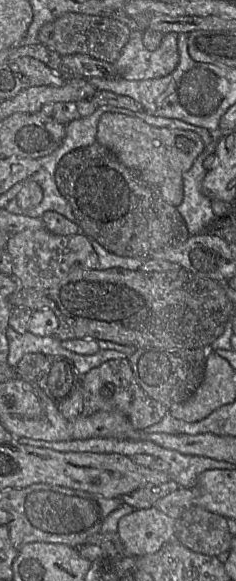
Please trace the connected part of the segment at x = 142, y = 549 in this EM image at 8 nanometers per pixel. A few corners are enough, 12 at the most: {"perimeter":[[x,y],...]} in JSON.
{"perimeter":[[157,507],[134,509],[118,523],[123,555],[157,552],[176,519]]}

